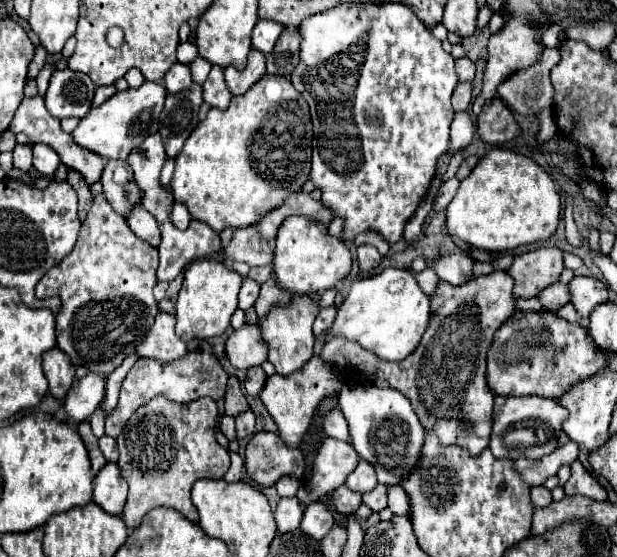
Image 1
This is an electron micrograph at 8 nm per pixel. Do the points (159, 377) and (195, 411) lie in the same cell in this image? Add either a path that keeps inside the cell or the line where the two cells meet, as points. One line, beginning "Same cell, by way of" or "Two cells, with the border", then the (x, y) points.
Two cells, with the border (136, 410), (148, 404), (155, 397), (166, 397), (170, 402), (181, 405), (189, 404), (203, 397), (210, 397), (216, 401)

